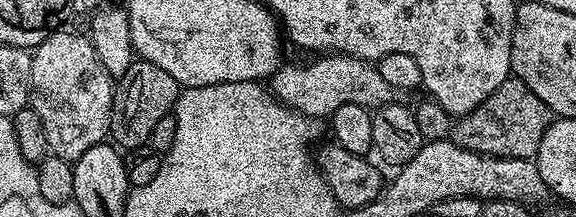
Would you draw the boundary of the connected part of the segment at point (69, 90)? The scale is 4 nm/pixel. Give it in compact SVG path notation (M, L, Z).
M57 28L49 34L47 40L35 47L32 54L32 87L30 108L38 112L42 120L42 128L46 128L48 149L59 158L73 163L82 156L82 152L90 152L90 148L101 145L109 137L108 125L112 119L112 96L114 79L106 72L106 68L98 60L92 47L91 37L75 34L72 30Z

